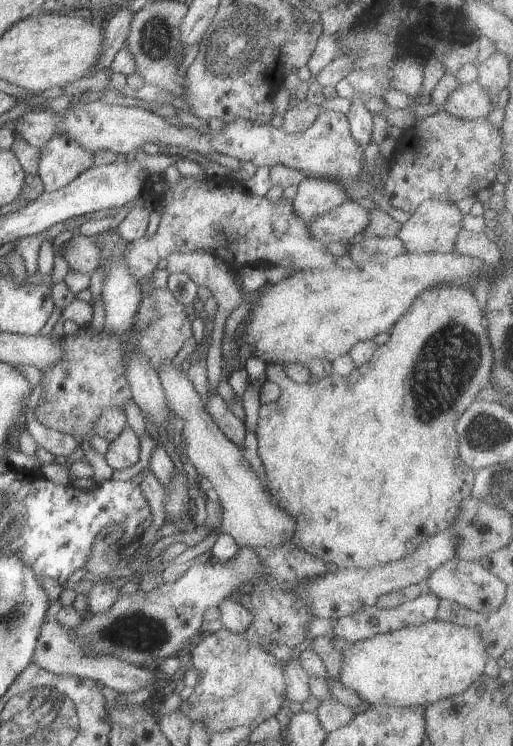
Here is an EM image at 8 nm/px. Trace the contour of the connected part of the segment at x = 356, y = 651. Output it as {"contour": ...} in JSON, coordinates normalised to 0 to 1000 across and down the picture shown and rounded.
{"contour":[[[856,830],[772,846],[747,847],[698,862],[686,862],[669,874],[669,895],[661,914],[680,925],[690,925],[717,945],[766,944],[772,948],[834,948],[846,941],[904,929],[943,905],[953,882],[945,871],[943,855],[930,843],[895,839]]]}

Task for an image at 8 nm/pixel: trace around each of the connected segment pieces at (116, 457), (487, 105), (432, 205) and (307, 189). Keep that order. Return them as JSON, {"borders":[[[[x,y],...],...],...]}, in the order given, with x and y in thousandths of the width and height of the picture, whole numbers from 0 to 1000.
{"borders":[[[[248,568],[242,578],[212,595],[209,622],[218,630],[253,627],[273,617],[271,586]]],[[[932,109],[897,115],[875,127],[862,142],[869,151],[897,160],[949,160],[965,146],[965,138]]],[[[840,267],[823,271],[815,280],[786,299],[772,318],[786,326],[793,339],[881,339],[897,308],[903,306],[903,288],[889,273]]],[[[596,237],[581,247],[581,260],[569,268],[569,280],[598,303],[614,298],[624,290],[634,286],[663,277],[678,271],[676,256],[671,255],[659,244],[645,244],[637,240],[612,240]]]]}

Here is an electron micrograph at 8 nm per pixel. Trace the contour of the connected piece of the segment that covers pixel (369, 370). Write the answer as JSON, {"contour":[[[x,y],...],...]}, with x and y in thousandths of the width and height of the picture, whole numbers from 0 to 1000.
{"contour":[[[867,382],[830,389],[819,399],[811,399],[801,416],[772,432],[764,448],[760,448],[760,456],[747,464],[735,464],[725,480],[704,491],[694,491],[678,504],[651,500],[620,511],[581,515],[558,507],[559,501],[546,487],[522,488],[522,507],[534,509],[538,515],[546,515],[550,528],[542,536],[507,544],[497,582],[503,590],[507,617],[515,622],[520,654],[530,662],[530,668],[542,673],[546,682],[559,688],[575,701],[571,714],[575,732],[593,741],[624,748],[635,757],[655,756],[659,761],[725,761],[768,755],[797,745],[846,716],[867,710],[881,704],[881,700],[889,698],[897,678],[916,664],[924,646],[924,630],[916,629],[893,610],[893,587],[887,572],[879,568],[885,558],[869,558],[869,552],[889,550],[889,493],[893,493],[893,534],[897,534],[897,528],[908,528],[916,523],[916,542],[922,542],[924,536],[932,535],[938,523],[957,513],[955,504],[959,504],[963,477],[953,449],[947,445],[947,434],[940,434],[940,432],[943,432],[943,426],[940,426],[940,418],[920,386]]]}

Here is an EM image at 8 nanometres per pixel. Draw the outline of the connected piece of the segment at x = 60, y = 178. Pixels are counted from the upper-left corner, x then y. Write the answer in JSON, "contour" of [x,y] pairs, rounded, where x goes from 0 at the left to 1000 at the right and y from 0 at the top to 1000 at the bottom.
{"contour":[[[111,178],[92,193],[80,197],[78,220],[72,236],[84,245],[86,256],[109,256],[129,251],[146,241],[160,231],[185,224],[181,206],[160,200],[144,188]]]}

